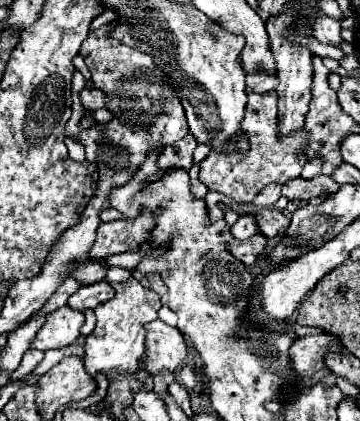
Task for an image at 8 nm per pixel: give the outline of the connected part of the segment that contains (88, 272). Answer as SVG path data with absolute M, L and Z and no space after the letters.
M89 261L87 265L83 265L83 269L77 269L73 273L73 277L79 279L83 285L89 285L89 283L101 281L105 277L105 271L107 271L107 267L101 261Z

